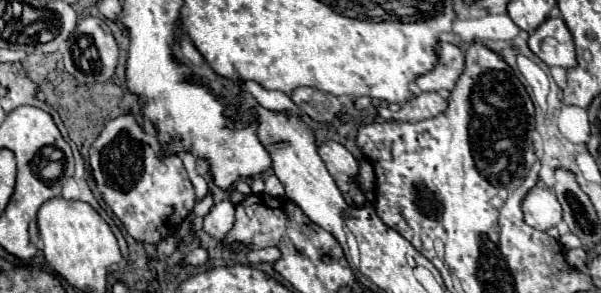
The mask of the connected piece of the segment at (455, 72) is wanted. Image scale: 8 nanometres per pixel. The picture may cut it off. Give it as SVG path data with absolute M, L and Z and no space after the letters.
M441 41L437 55L439 55L439 61L435 69L417 79L417 85L421 91L451 91L459 75L463 73L465 57L457 45Z

